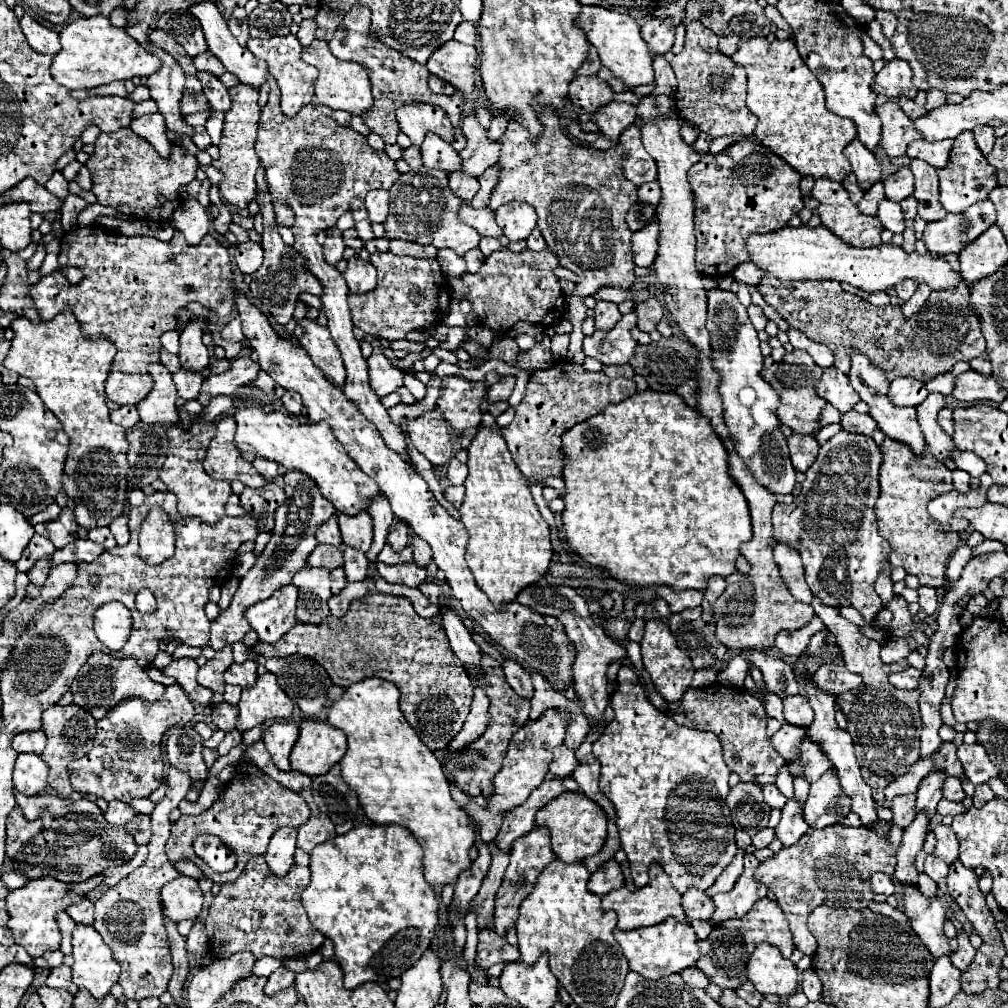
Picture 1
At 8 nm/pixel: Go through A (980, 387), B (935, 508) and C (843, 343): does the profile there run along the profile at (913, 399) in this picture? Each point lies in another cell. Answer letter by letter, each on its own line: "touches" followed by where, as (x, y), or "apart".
A: apart
B: apart
C: touches (907, 377)

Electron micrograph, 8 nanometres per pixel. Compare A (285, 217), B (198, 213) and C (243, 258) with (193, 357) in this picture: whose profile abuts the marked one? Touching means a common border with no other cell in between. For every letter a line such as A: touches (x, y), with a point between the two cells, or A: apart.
A: apart
B: apart
C: apart

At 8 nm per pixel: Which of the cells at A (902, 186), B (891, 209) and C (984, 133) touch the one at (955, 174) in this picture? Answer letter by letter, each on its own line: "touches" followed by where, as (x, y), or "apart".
A: apart
B: apart
C: touches (976, 144)

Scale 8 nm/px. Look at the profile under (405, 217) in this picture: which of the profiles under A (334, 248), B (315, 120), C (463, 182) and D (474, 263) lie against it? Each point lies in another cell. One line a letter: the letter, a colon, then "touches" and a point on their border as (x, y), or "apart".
A: apart
B: touches (394, 181)
C: touches (452, 191)
D: touches (469, 250)

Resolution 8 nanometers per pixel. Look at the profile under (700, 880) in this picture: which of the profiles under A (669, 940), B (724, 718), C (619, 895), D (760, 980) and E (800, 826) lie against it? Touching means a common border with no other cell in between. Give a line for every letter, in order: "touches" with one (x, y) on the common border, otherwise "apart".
A: apart
B: touches (707, 731)
C: touches (666, 874)
D: apart
E: apart

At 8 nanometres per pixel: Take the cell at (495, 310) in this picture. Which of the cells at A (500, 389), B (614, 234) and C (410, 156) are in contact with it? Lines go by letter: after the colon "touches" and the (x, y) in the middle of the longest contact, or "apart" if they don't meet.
A: apart
B: touches (554, 254)
C: apart

